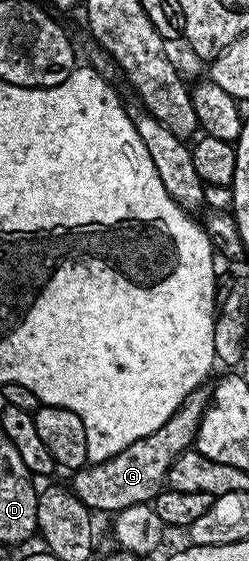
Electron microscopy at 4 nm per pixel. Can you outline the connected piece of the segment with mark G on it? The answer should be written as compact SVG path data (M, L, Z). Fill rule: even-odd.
M206 387L196 388L187 395L183 405L171 415L169 422L161 426L161 430L153 430L153 434L133 442L133 446L125 446L121 454L109 458L103 464L88 463L78 469L72 475L75 477L72 478L71 484L69 483L71 493L95 514L99 512L114 514L129 506L151 504L155 496L163 491L175 459L194 445L208 399L209 392Z

